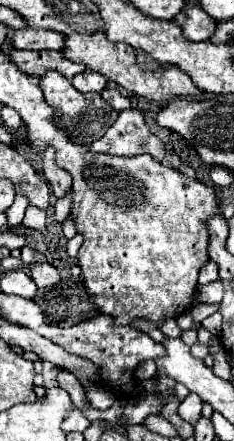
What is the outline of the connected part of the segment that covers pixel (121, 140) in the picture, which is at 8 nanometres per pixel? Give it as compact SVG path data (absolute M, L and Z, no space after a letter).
M136 108L118 114L108 132L88 146L90 152L104 152L112 156L140 156L150 154L156 162L164 160L164 144L152 134L144 122L144 114Z

